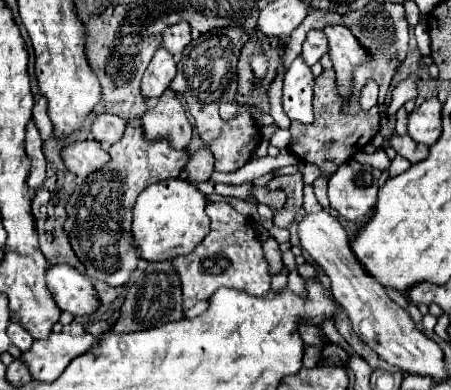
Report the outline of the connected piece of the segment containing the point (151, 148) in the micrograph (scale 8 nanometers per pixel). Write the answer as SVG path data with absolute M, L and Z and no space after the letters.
M127 120L125 134L109 150L109 166L95 170L77 184L67 200L67 220L63 228L69 234L69 244L83 262L87 276L107 282L109 286L123 286L137 268L139 256L131 246L131 210L135 198L153 182L177 178L189 162L189 148L175 150L169 140L147 140L143 126L133 126Z

